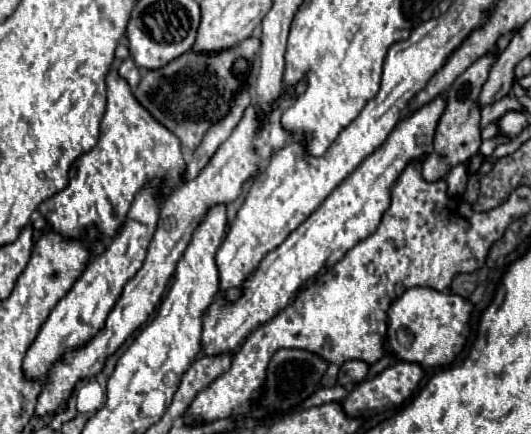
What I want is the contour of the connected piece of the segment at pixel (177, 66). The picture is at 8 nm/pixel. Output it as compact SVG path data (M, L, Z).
M256 35L236 43L236 47L216 53L196 53L190 49L160 69L140 69L142 79L138 87L132 89L132 95L158 123L172 131L184 147L196 149L204 133L228 115L240 87L248 83L248 79L234 73L234 61L244 57L252 65L256 61L258 49L260 39Z

